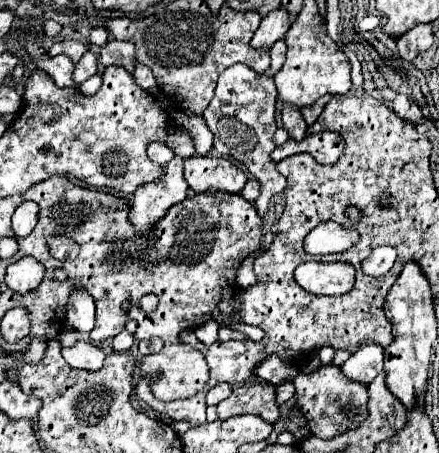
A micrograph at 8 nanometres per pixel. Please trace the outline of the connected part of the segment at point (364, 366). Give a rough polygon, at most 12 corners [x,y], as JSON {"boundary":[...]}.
{"boundary":[[362,344],[344,364],[348,380],[370,384],[384,366],[378,344]]}

